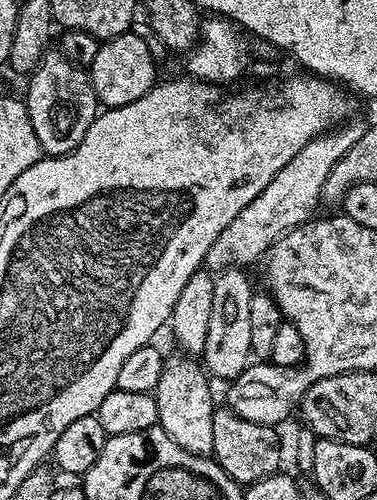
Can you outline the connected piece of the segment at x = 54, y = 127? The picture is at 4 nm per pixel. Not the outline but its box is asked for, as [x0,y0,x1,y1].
[25,50,101,156]

